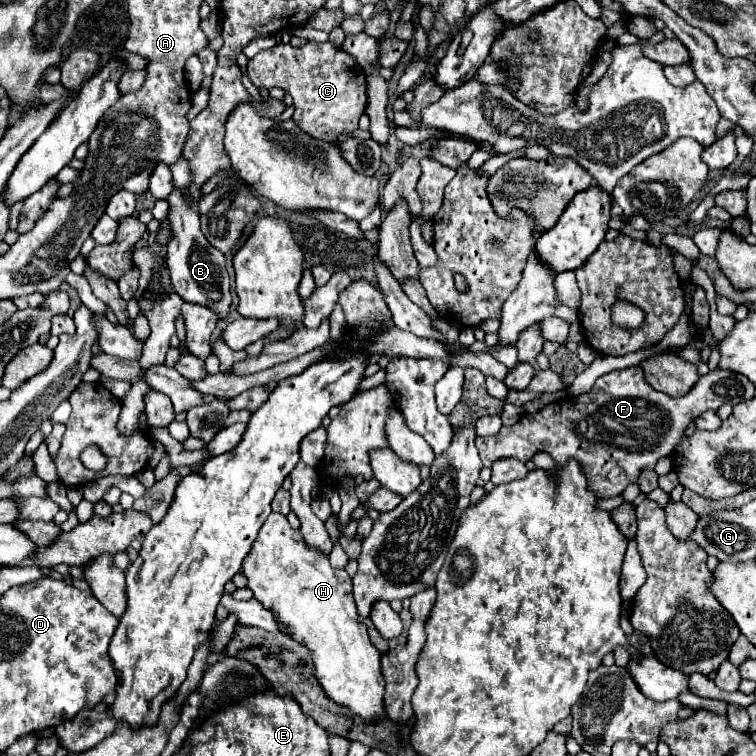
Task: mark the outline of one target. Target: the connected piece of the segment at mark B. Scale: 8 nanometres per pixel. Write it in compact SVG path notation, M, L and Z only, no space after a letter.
M179 157L179 161L175 165L171 165L171 173L173 173L175 191L171 193L171 197L167 201L171 205L169 221L171 221L173 237L167 245L167 255L165 255L165 263L167 263L169 275L171 275L171 291L181 295L181 299L185 299L187 303L211 307L211 311L215 311L215 315L219 315L219 321L225 321L229 317L229 307L231 307L229 275L225 269L225 257L221 251L211 247L211 243L201 233L197 205L189 203L183 193L191 179L187 159Z

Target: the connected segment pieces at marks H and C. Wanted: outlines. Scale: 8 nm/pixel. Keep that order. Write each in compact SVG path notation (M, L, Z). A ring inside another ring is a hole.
M271 513L249 555L243 559L241 573L247 577L247 587L253 591L253 597L273 613L279 631L311 651L315 677L327 697L347 707L365 723L383 719L385 683L379 669L381 651L373 647L367 627L359 621L347 571L333 569L329 557L309 547L301 531L293 529L285 515Z
M307 41L301 47L293 47L289 43L279 43L269 51L257 53L247 63L247 75L249 75L251 83L257 89L279 87L287 95L291 95L293 97L293 107L295 107L291 119L301 127L301 131L305 131L307 135L311 135L313 139L319 139L319 141L335 141L341 133L355 131L357 123L359 123L359 117L363 115L365 105L367 105L367 93L365 93L367 87L365 87L363 69L355 63L355 59L351 59L351 55L333 47L331 41L325 41L325 43Z

